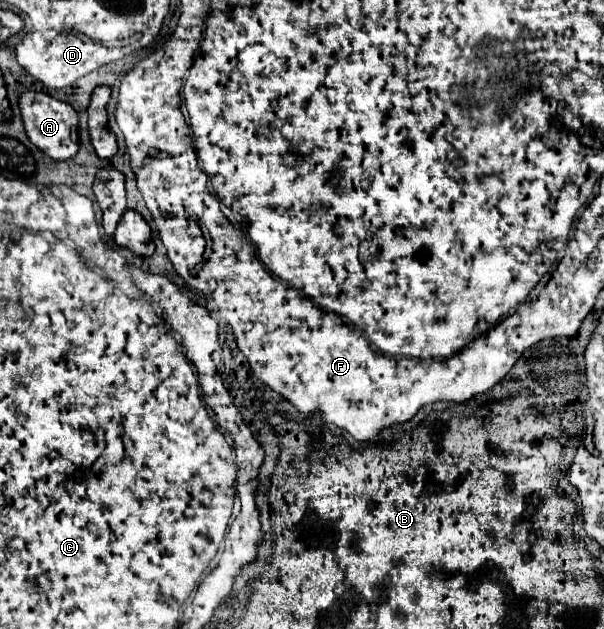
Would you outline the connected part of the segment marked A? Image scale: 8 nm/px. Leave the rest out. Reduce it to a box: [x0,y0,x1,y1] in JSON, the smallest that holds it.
[19,91,79,161]

